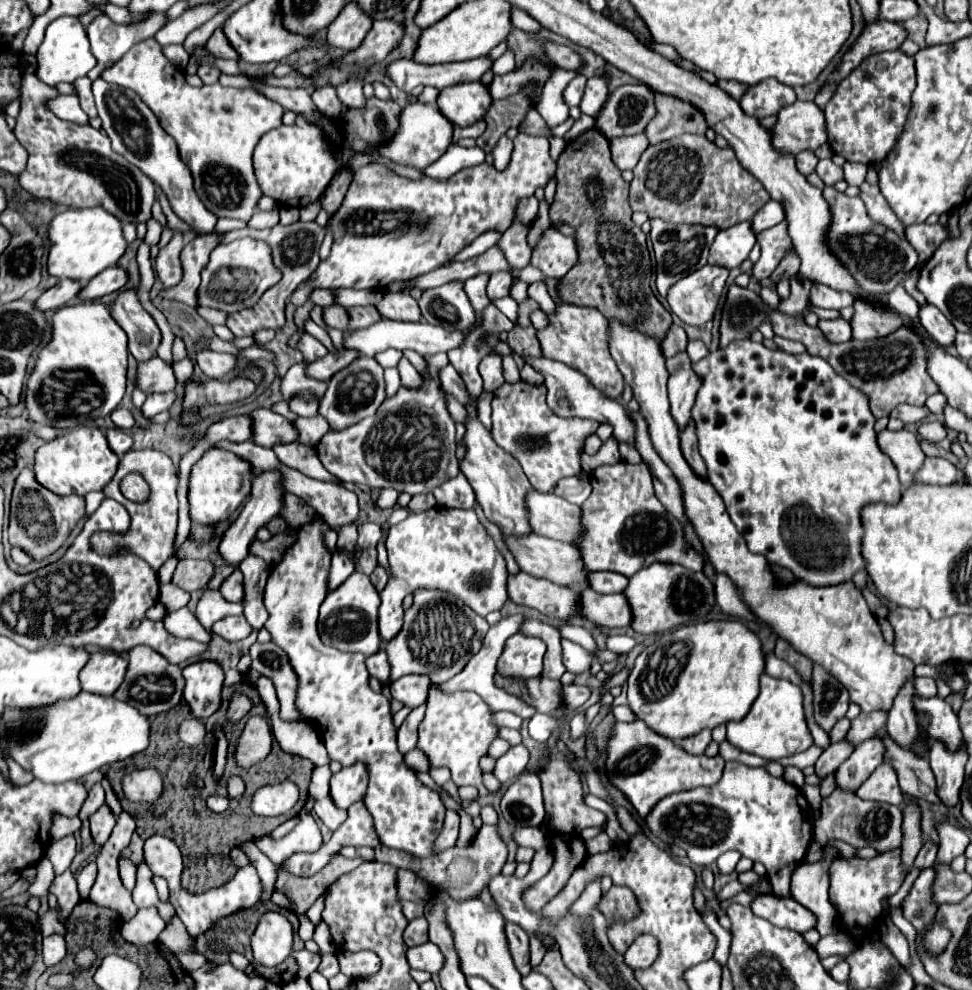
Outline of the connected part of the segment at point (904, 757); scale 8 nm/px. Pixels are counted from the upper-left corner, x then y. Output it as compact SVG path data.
M881 732L879 738L883 740L885 752L883 752L883 762L893 766L897 778L899 778L899 788L915 798L923 798L927 802L939 804L939 798L935 796L935 776L929 768L927 758L919 758L911 750L897 746L887 732Z

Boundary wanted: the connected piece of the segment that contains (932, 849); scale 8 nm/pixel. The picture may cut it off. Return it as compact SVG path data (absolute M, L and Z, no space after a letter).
M925 842L923 848L919 850L915 862L913 862L913 868L917 868L917 870L933 868L933 864L935 864L935 856L937 856L937 844L933 844L933 842Z

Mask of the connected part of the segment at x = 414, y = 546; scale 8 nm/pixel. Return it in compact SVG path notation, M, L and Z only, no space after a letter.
M433 508L419 514L409 514L403 522L393 526L387 536L387 552L393 578L379 592L379 636L383 642L389 642L395 632L403 626L403 598L413 594L415 588L445 588L447 592L455 592L473 612L479 616L487 616L493 610L501 610L507 600L507 568L501 552L497 550L493 538L477 520L475 510L457 510L457 508Z

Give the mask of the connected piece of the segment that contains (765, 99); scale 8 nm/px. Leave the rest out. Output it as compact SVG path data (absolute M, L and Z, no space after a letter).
M767 78L755 86L749 86L747 92L743 94L743 98L739 100L741 108L745 114L755 116L755 118L763 118L763 116L771 116L775 112L779 112L779 108L793 104L795 92L791 86L785 86L781 82L777 82L775 78Z

